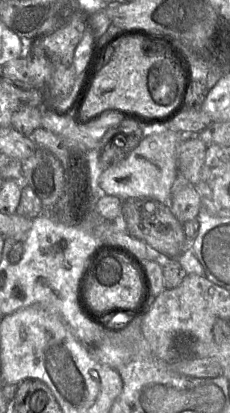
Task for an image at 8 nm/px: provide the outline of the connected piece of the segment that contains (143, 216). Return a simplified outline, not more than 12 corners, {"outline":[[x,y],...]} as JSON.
{"outline":[[122,200],[131,236],[170,258],[190,248],[183,224],[166,204]]}

